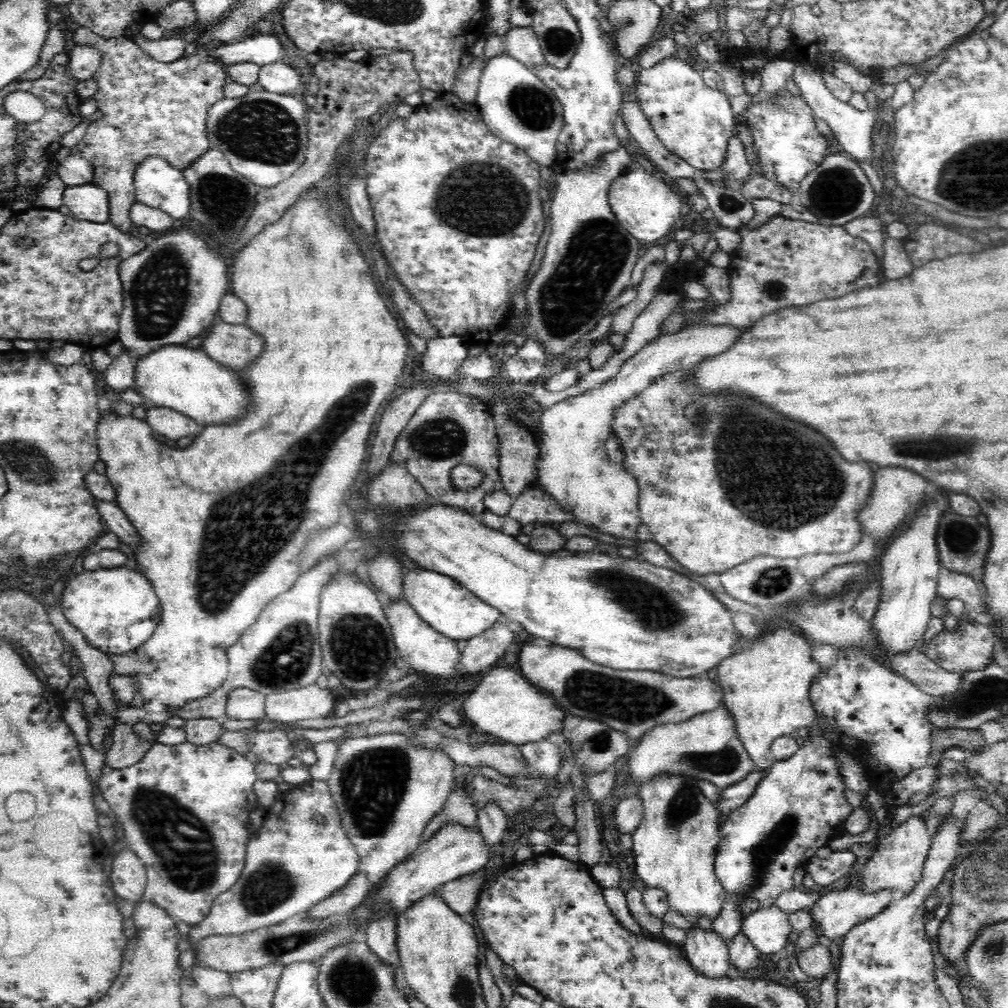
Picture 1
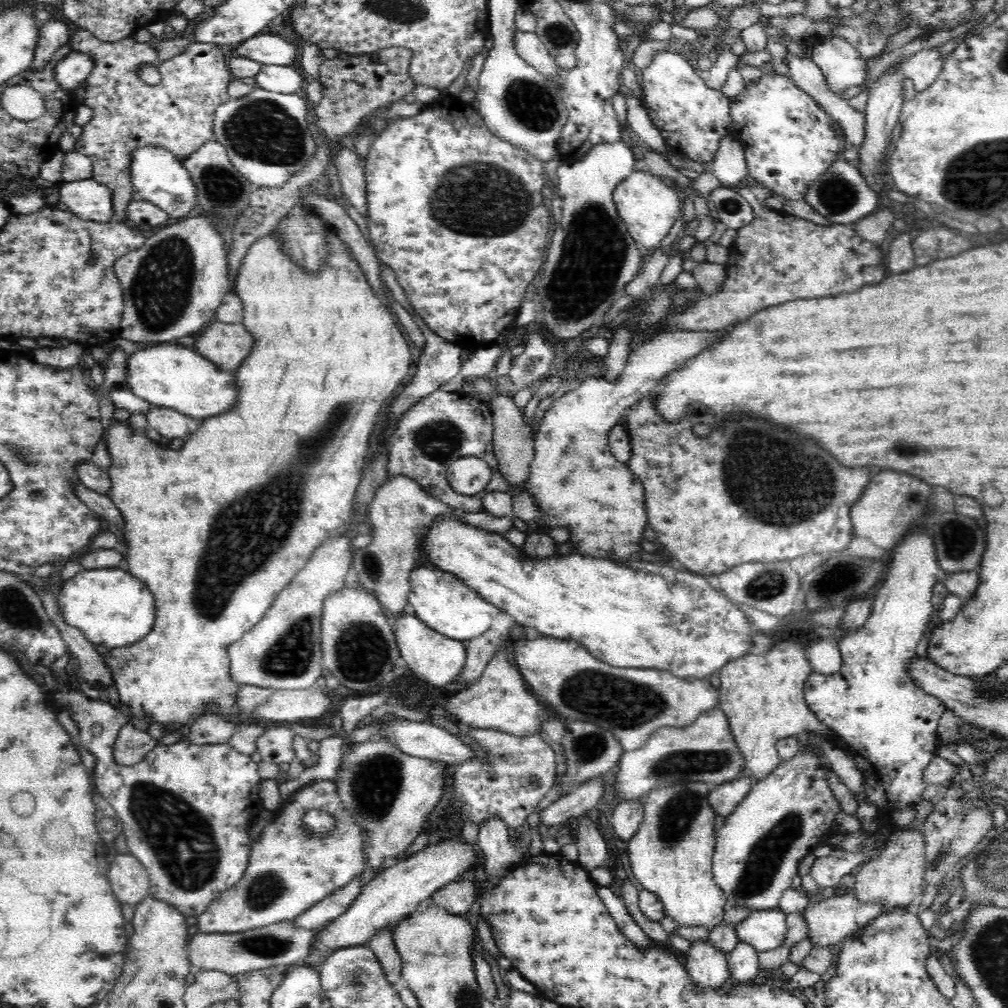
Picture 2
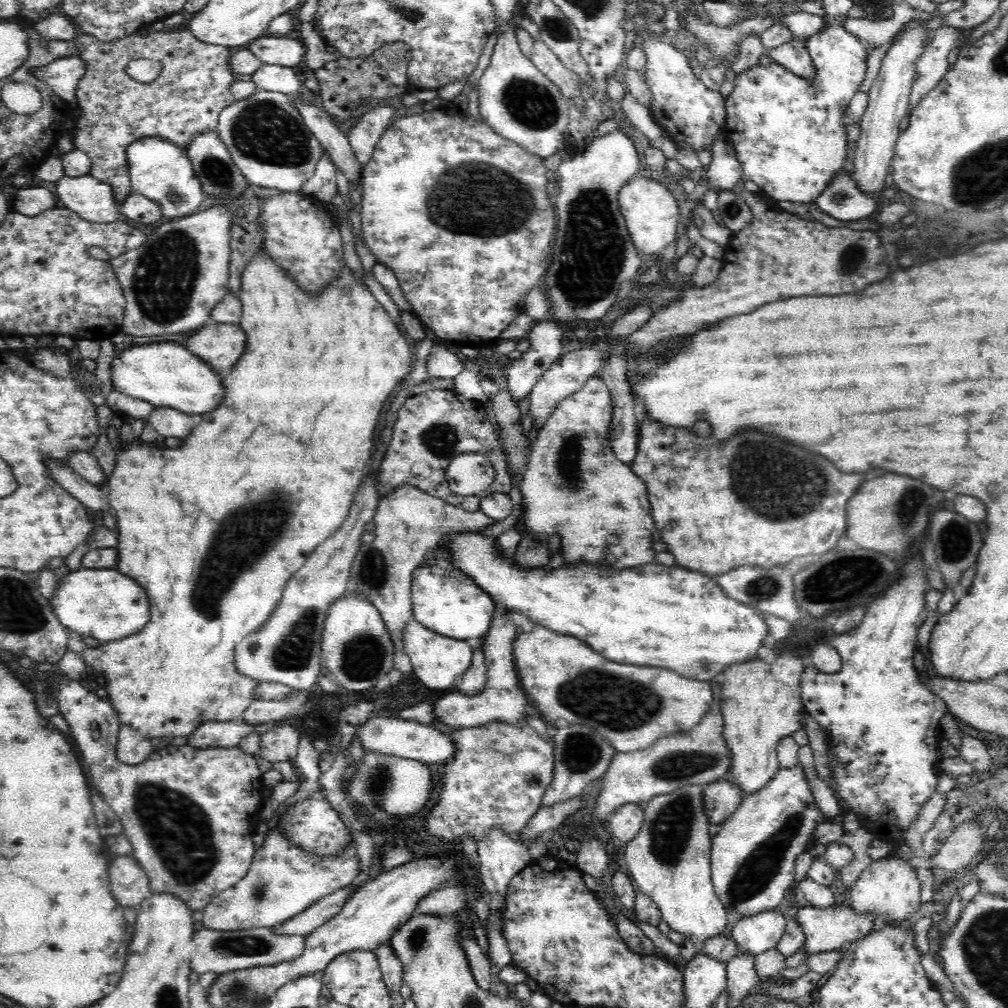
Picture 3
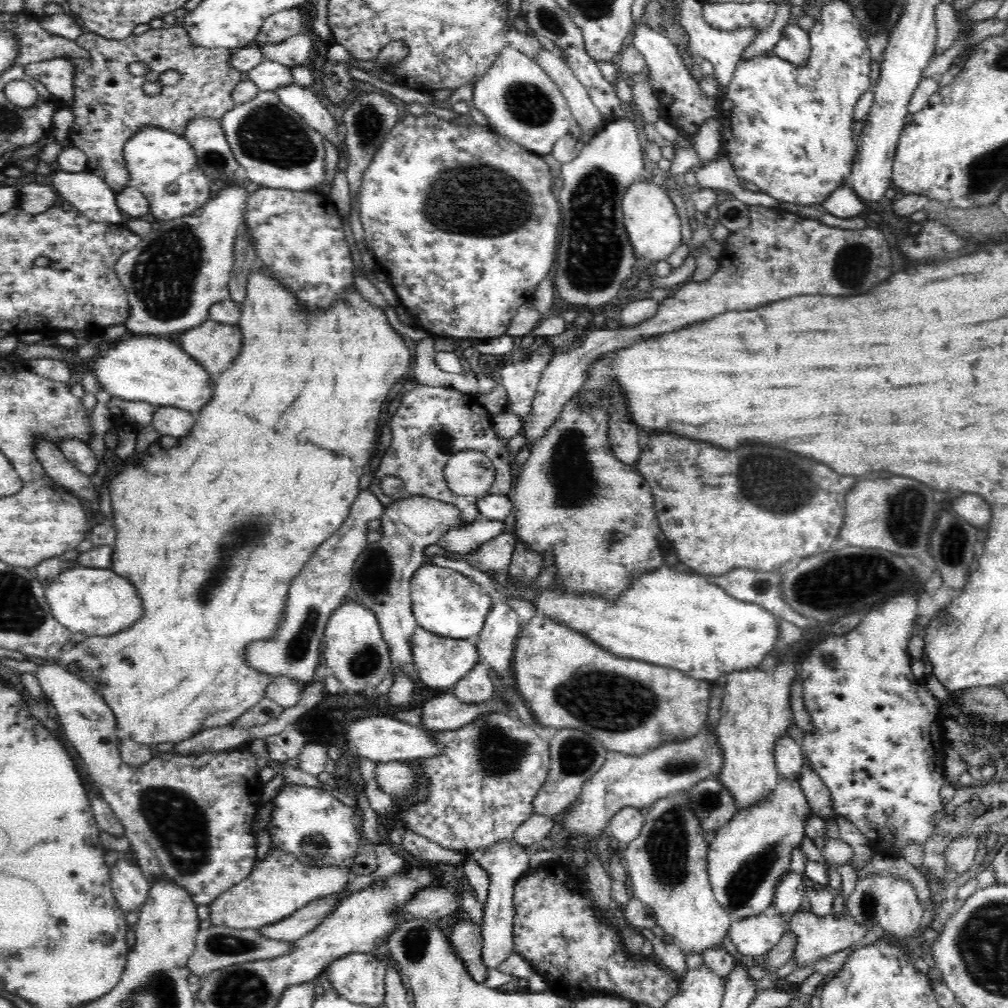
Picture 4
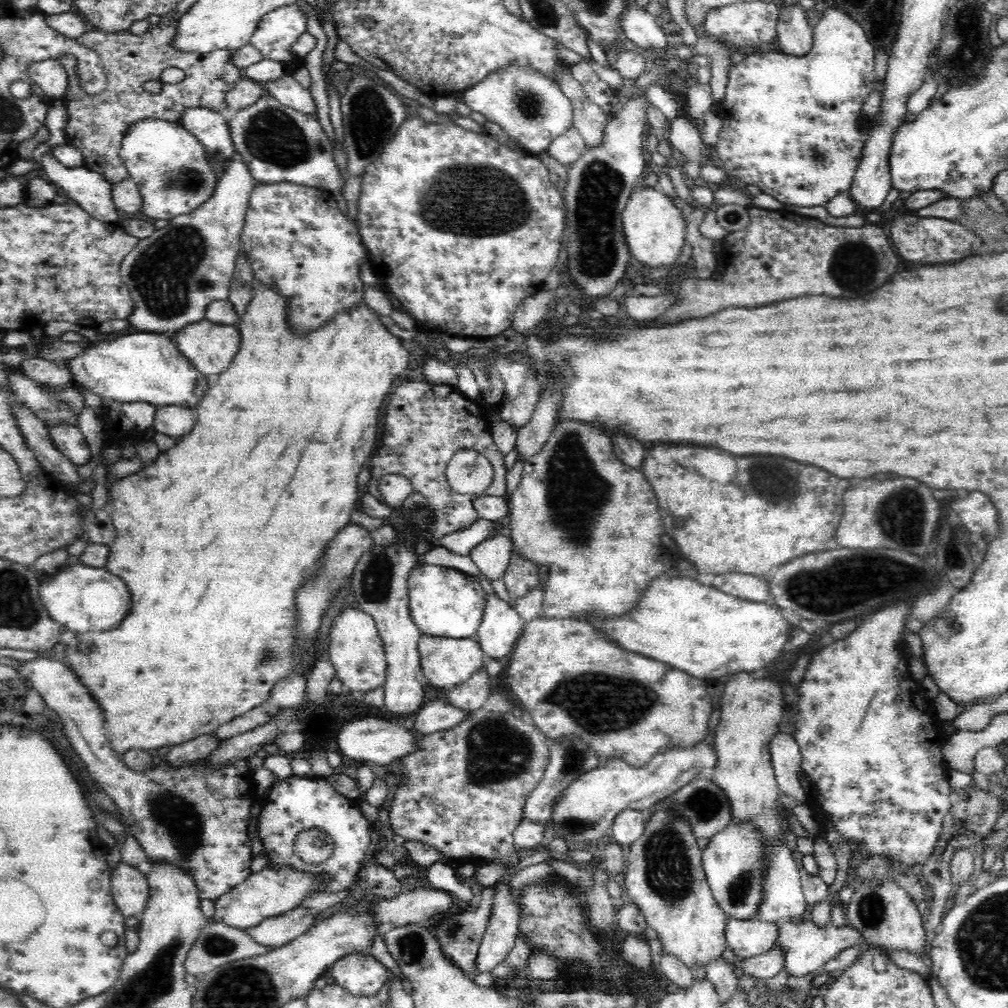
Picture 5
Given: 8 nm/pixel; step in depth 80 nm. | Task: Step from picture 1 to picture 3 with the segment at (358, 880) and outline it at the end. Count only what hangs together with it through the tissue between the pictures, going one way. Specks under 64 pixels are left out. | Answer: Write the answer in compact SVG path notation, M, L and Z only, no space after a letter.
M346 886L324 896L317 903L312 904L306 911L300 912L297 916L286 919L285 923L273 927L273 932L277 934L294 934L307 935L322 926L332 916L340 914L348 898L354 894L356 887Z

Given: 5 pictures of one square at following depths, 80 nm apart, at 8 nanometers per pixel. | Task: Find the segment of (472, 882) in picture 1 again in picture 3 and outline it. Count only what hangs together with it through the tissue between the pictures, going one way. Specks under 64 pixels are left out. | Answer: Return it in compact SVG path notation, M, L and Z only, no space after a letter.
M450 886L444 890L434 890L418 902L413 917L426 915L426 912L438 912L439 916L458 912L466 906L466 890L462 886Z

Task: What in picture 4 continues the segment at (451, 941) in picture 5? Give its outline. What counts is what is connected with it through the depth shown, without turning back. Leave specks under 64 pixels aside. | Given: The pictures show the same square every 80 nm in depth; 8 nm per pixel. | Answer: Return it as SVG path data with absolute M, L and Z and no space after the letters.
M460 920L450 928L450 941L454 951L464 961L469 974L479 984L484 984L488 975L488 967L481 959L483 945L483 929L469 920Z

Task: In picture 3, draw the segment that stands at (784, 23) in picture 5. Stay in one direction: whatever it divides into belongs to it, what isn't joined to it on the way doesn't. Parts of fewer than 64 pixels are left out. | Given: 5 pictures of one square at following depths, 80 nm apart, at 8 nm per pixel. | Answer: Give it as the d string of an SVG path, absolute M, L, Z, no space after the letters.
M792 35L792 40L780 44L776 48L765 50L772 60L792 71L798 78L813 79L816 74L812 57L809 53L808 41Z

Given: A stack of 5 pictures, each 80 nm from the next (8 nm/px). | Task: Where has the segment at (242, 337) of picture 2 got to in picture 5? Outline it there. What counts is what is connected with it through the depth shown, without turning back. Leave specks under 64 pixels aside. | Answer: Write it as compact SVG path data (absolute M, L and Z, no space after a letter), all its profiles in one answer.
M209 320L191 324L181 328L180 332L170 334L174 338L178 351L194 365L202 375L220 375L228 369L228 366L235 360L236 353L241 348L241 334L237 325L216 324Z

